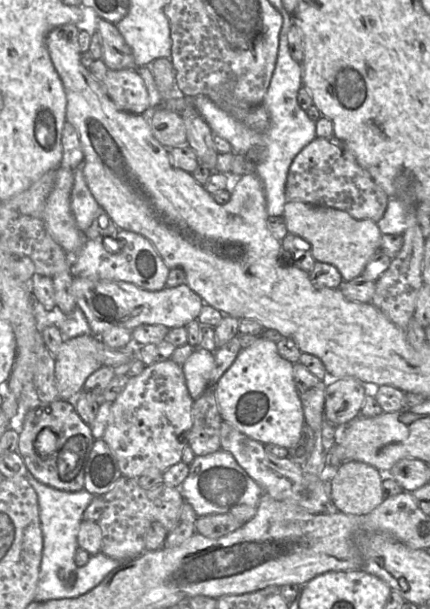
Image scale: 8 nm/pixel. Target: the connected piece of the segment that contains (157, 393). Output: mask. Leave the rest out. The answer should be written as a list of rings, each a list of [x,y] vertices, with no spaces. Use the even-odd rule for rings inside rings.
[[[172,359],[146,366],[140,375],[129,379],[111,405],[109,421],[102,437],[114,453],[122,476],[139,478],[150,469],[164,473],[182,462],[193,424],[193,402],[183,368]]]

